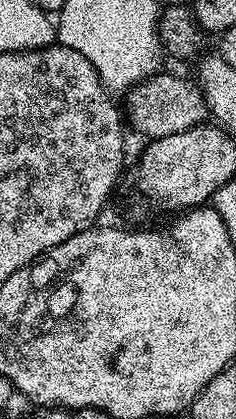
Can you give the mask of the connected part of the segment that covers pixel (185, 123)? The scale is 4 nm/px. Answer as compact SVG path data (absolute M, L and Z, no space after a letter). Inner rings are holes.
M159 71L148 79L136 83L127 92L126 98L128 98L126 117L129 126L131 123L133 129L144 135L147 140L190 131L193 127L201 126L208 117L206 101L199 86L193 80L190 82L165 71Z

